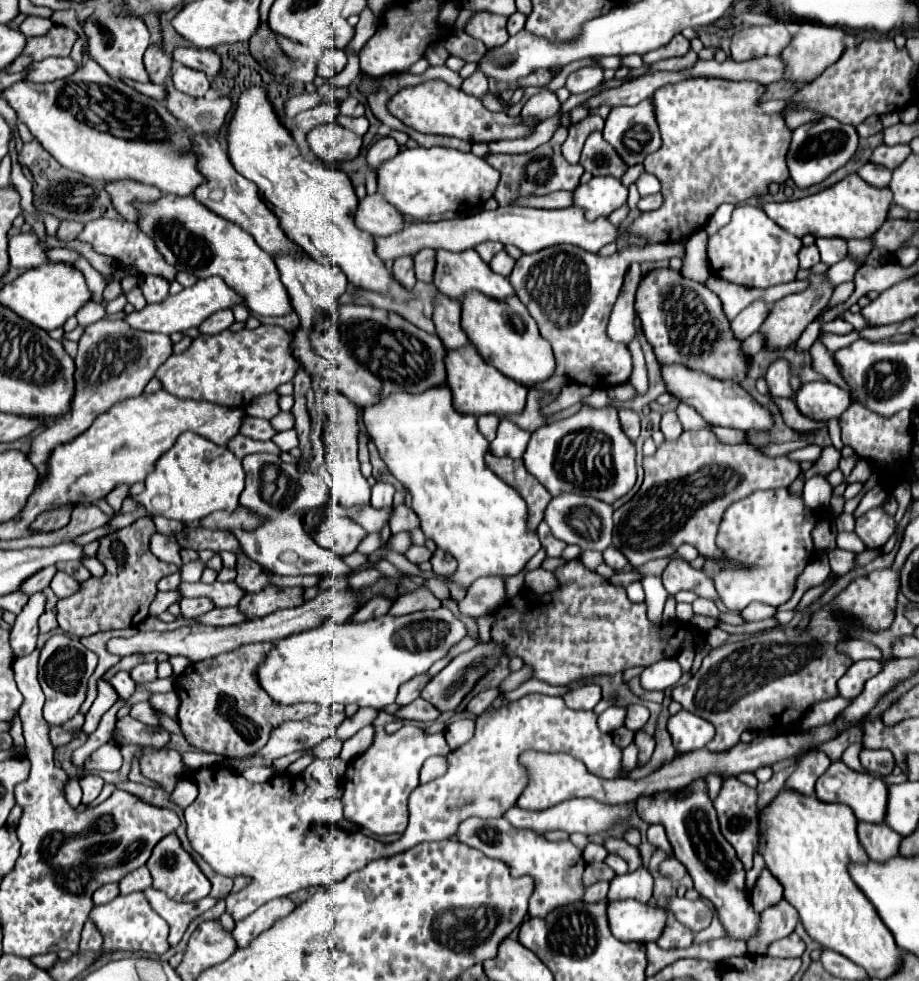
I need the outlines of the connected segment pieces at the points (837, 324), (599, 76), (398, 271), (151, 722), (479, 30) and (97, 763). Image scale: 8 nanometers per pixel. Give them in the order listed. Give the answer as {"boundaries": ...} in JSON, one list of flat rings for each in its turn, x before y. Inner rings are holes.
{"boundaries":[[[832,320,826,326,822,326,822,332,834,332,834,334,850,334,854,328,846,320]],[[584,66,576,72,572,72,566,80,566,88,572,92,572,94,584,94,588,90,594,90,602,84,604,80,604,70,598,68,598,66]],[[408,254,408,256,400,256,396,262,394,262,394,268,392,268,396,280,400,280,402,286,406,286,408,290,414,288,416,284,416,274,414,274,414,256]],[[138,702,130,708,130,716,148,724,148,726,158,726,158,720,154,716,154,708,148,702]],[[476,10,470,20,464,26,464,32,470,34,472,38,478,38,488,46,500,46,508,40,508,32,506,32,506,16,500,14,492,14,492,12,484,12,484,10]],[[104,744,96,752,90,754,90,758,84,764,88,770,110,770,116,772,122,766,122,754,120,748,114,744]]]}

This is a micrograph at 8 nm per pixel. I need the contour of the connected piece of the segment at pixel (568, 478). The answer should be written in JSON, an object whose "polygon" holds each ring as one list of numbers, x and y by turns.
{"polygon":[[582,406,580,412,552,424,544,424,528,442,524,466,544,484,550,494,576,492,614,504,636,482,636,450,620,428,614,408]]}

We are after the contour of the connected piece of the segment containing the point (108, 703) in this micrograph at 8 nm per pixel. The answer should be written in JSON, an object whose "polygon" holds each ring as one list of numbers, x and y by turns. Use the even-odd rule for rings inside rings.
{"polygon":[[100,678,100,680,98,680,98,696,96,696,92,708,90,708,88,714,86,714,86,722,84,722,82,730,84,730,86,734,90,734,90,732,98,726,100,716,102,716,108,708,112,708,112,706,116,704,116,700,118,700,118,694,116,694,114,686,112,686,108,680]]}

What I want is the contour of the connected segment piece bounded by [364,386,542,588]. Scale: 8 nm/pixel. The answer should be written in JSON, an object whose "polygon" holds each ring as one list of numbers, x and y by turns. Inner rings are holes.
{"polygon":[[448,386,426,390,424,394,392,394,388,402,364,410,364,426,390,472,410,490,412,510,420,518,424,536,458,560,458,572,448,576,450,580,468,588,480,576,514,576,542,548,538,534,528,530,528,506,524,498,488,468,484,456,488,454,490,442,478,432,476,416,454,410]]}

